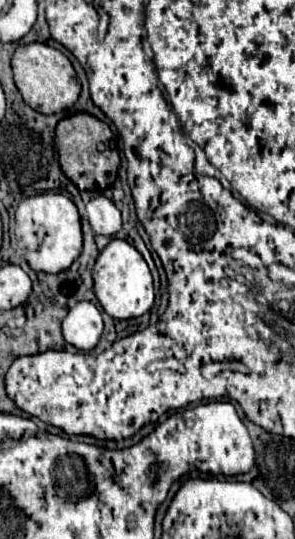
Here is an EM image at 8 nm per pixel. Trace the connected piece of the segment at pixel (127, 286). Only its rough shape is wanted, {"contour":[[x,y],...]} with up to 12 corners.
{"contour":[[111,239],[92,270],[94,293],[115,319],[154,305],[143,255]]}

